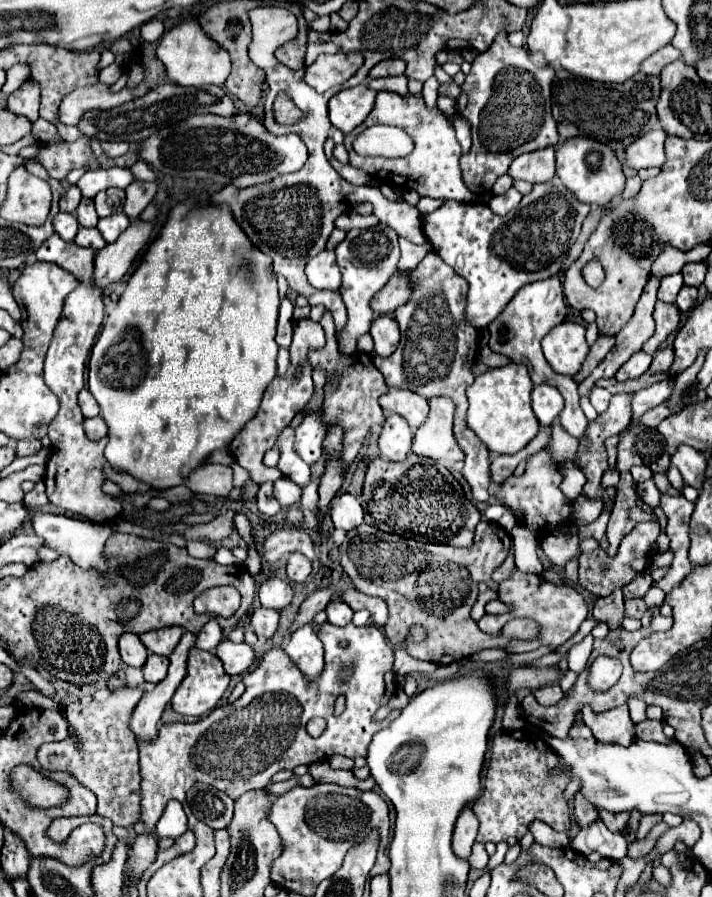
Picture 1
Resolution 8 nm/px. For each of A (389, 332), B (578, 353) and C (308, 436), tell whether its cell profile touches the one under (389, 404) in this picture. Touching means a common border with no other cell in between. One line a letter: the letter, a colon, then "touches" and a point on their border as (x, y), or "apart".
A: apart
B: apart
C: apart

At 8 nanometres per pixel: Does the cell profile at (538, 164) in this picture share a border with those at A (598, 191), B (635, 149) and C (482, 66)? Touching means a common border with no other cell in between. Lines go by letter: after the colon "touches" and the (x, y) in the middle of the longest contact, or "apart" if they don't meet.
A: touches (555, 163)
B: apart
C: touches (528, 152)

